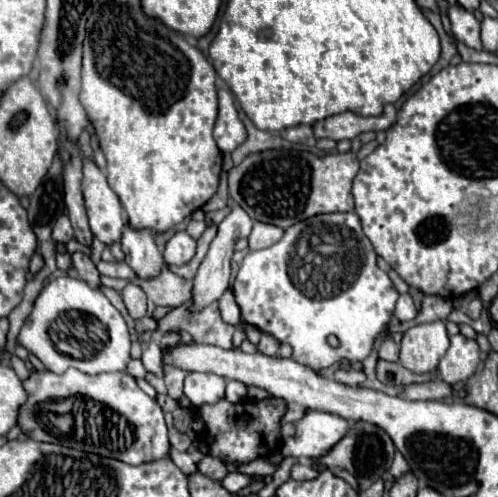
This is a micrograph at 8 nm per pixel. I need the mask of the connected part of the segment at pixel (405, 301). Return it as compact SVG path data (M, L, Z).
M400 294L398 302L396 302L396 308L394 308L394 316L400 320L400 322L408 322L408 320L414 320L416 318L416 306L410 298L410 294Z

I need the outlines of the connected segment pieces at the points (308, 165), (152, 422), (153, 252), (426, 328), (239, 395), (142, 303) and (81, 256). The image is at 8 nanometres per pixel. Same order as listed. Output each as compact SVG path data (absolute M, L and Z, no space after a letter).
M268 150L256 152L228 172L230 198L240 204L250 218L278 228L290 228L310 216L324 212L352 212L352 180L358 174L358 158L352 152L326 156L324 160L308 150Z
M68 368L64 374L36 372L30 374L24 388L28 400L20 408L18 424L32 440L64 444L68 448L116 458L130 466L170 458L168 428L162 408L124 372L96 376L76 368Z
M126 226L120 242L126 254L124 262L138 274L140 280L152 280L160 276L164 260L150 230L132 230L130 226Z
M440 320L408 328L402 338L400 364L416 374L432 372L448 350L448 344L446 326Z
M230 381L226 385L225 398L232 403L238 403L247 396L247 387L238 381Z
M128 284L122 290L122 300L124 300L124 304L134 320L140 320L146 316L146 294L142 292L142 288Z
M76 252L76 254L72 254L72 264L74 264L76 272L78 272L78 278L84 280L90 288L98 290L102 286L100 284L100 272L94 266L94 262L90 260L90 256L86 256L84 252Z

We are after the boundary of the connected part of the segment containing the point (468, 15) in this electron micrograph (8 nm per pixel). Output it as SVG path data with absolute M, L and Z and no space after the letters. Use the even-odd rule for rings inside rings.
M450 6L448 10L450 22L452 22L452 32L456 40L466 44L472 50L482 50L482 40L480 40L480 22L476 16L462 6Z

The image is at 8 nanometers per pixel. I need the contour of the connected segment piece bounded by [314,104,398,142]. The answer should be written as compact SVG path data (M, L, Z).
M388 104L384 108L382 116L358 116L354 112L342 112L336 116L330 116L318 124L314 124L314 134L332 138L332 140L352 140L362 132L380 132L388 130L396 122L398 110L394 104Z

